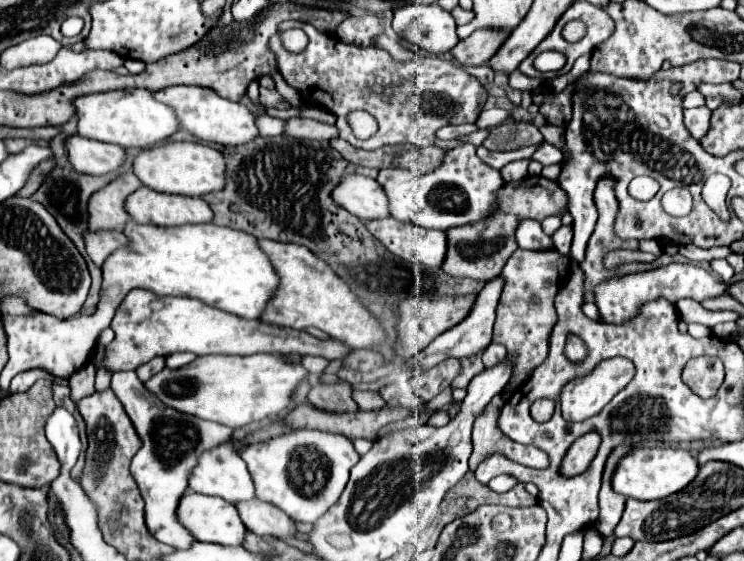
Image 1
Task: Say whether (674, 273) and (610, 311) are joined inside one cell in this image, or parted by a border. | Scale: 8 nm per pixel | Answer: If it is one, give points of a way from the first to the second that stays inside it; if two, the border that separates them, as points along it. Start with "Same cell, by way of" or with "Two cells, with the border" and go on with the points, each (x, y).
Same cell, by way of (604, 300)

